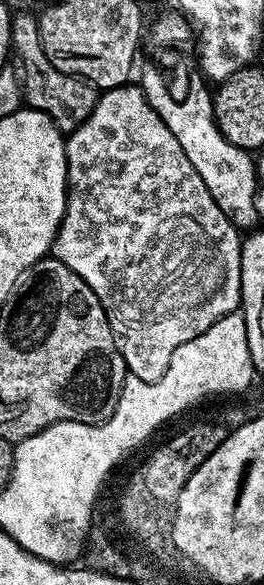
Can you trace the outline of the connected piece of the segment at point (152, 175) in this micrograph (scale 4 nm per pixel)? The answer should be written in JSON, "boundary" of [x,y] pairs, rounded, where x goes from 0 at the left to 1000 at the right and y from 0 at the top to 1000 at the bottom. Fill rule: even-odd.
{"boundary":[[[481,142],[455,150],[398,154],[375,164],[364,183],[348,183],[348,197],[333,197],[333,203],[318,203],[318,210],[284,221],[261,222],[242,241],[242,356],[235,379],[205,402],[201,438],[288,463],[288,470],[303,470],[303,477],[318,477],[318,484],[364,497],[371,460],[394,450],[386,426],[477,426],[492,422],[492,412],[530,402],[523,391],[538,388],[530,381],[545,381],[545,368],[523,364],[530,354],[477,350],[561,350],[561,344],[523,344],[515,337],[561,340],[591,333],[606,340],[682,340],[682,330],[667,326],[712,326],[720,368],[765,378],[765,385],[818,409],[856,409],[856,415],[833,419],[848,432],[864,432],[856,439],[871,453],[871,477],[841,501],[780,528],[750,528],[750,535],[697,542],[697,549],[682,542],[667,562],[621,562],[614,556],[583,556],[568,566],[553,566],[553,559],[477,559],[455,571],[439,559],[424,559],[489,643],[549,651],[598,651],[614,646],[652,621],[652,600],[667,600],[667,593],[712,586],[712,579],[742,579],[742,573],[788,566],[803,552],[905,526],[917,513],[917,405],[894,386],[848,368],[848,361],[833,361],[818,340],[803,340],[788,320],[773,320],[773,306],[758,306],[742,285],[727,285],[712,265],[697,265],[697,251],[667,244],[667,231],[636,224],[621,203],[606,203],[598,191],[561,178],[534,150]],[[689,299],[712,299],[712,313],[682,313]]]}

